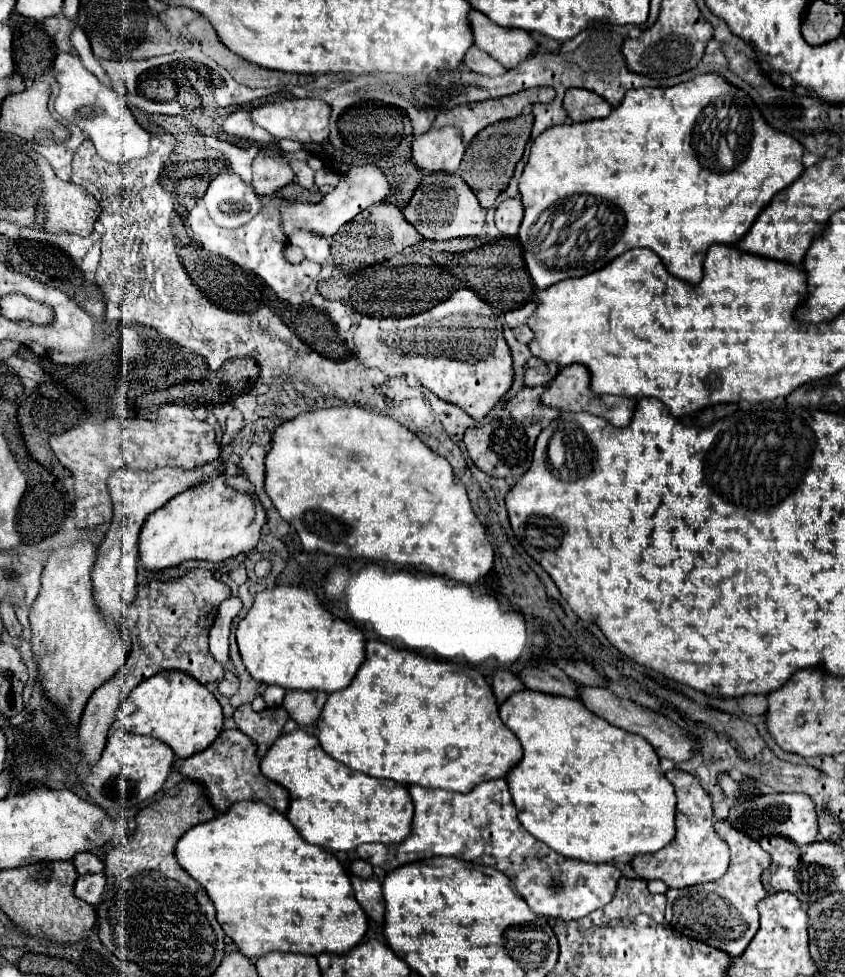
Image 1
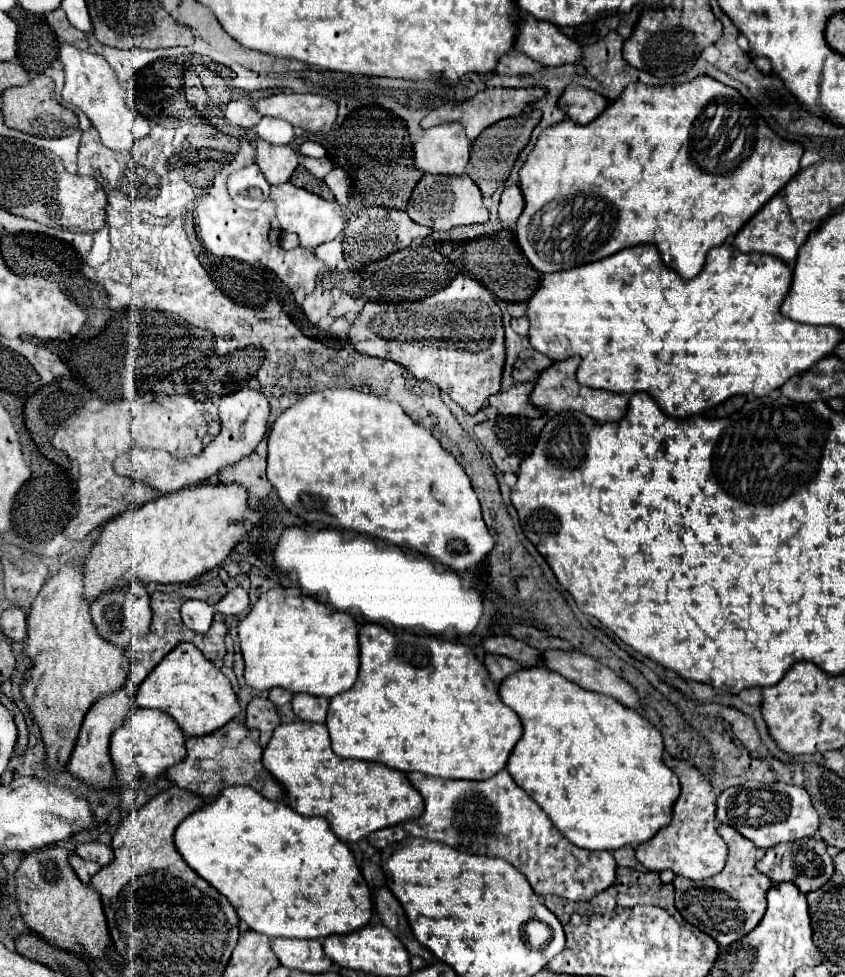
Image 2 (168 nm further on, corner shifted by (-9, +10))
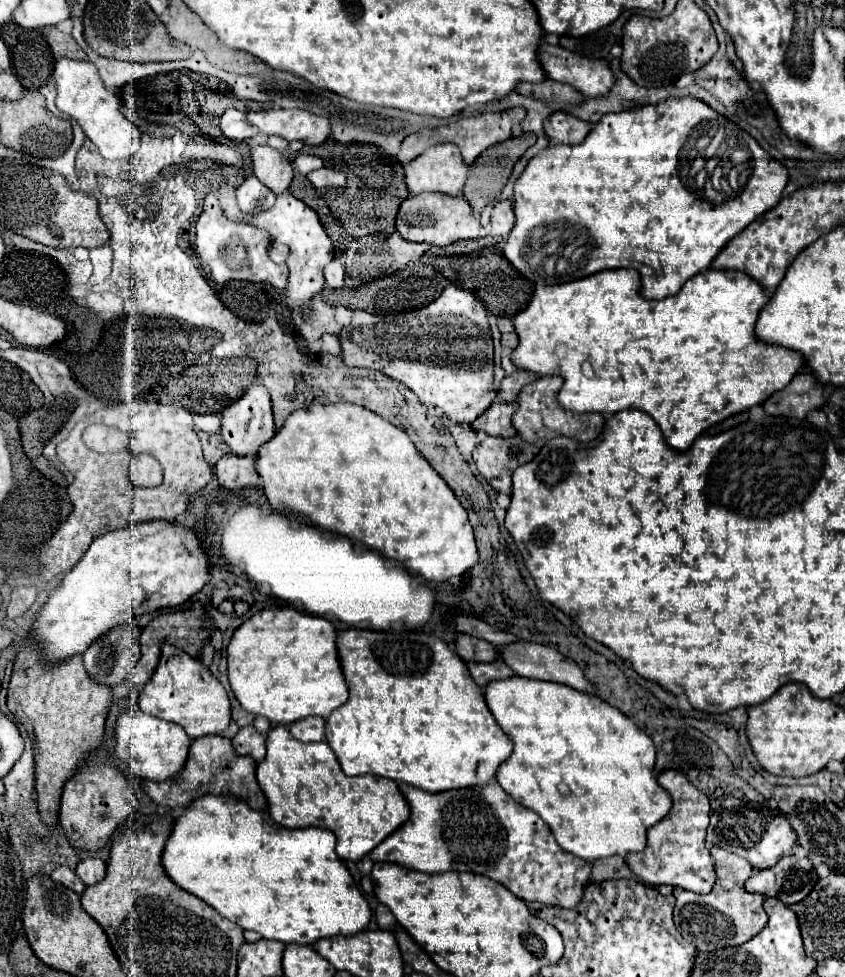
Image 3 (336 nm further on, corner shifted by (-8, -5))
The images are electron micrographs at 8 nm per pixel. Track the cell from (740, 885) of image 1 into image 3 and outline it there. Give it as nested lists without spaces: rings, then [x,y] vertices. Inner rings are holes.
[[[712,848],[712,858],[716,862],[716,874],[718,880],[708,894],[698,894],[674,888],[676,896],[676,908],[674,908],[674,924],[676,930],[682,934],[684,940],[696,944],[702,952],[712,952],[716,948],[728,948],[728,946],[740,946],[748,940],[752,940],[764,926],[766,926],[766,912],[764,912],[764,896],[750,894],[744,888],[744,882],[752,876],[754,868],[748,864],[748,860],[724,852],[724,848]]]

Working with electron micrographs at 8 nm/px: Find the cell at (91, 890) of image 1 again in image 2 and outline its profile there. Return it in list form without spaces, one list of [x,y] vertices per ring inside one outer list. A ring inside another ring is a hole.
[[[75,853],[69,855],[69,865],[73,867],[73,871],[77,873],[77,877],[79,877],[83,883],[89,883],[91,877],[101,869],[97,863],[89,863],[89,861],[81,859],[81,857],[77,857]]]

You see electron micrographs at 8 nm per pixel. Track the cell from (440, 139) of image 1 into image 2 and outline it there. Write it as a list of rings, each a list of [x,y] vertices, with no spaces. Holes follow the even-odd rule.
[[[443,123],[423,131],[421,139],[413,145],[413,161],[415,167],[423,173],[431,175],[463,175],[463,169],[469,161],[471,141],[465,137],[465,129],[461,123]]]

